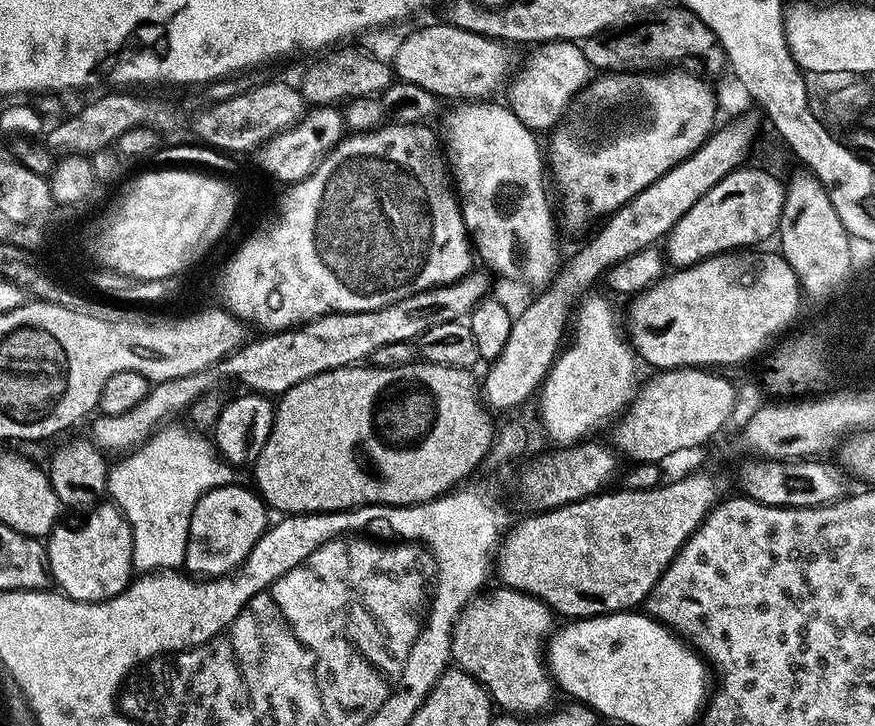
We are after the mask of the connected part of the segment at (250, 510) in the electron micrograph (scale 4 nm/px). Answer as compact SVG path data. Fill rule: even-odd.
M224 484L198 498L190 518L183 567L196 578L219 578L235 573L270 527L269 509L251 487Z

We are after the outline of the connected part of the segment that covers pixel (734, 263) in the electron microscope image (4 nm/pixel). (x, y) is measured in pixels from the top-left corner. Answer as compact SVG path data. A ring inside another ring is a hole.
M775 251L764 252L756 260L756 277L752 277L748 273L748 264L744 260L739 260L736 254L721 254L714 255L708 259L699 260L696 264L688 267L681 267L679 270L671 271L661 277L656 283L649 286L644 292L637 292L635 296L631 297L628 308L628 320L626 316L626 332L630 337L630 343L636 350L637 357L645 365L653 364L653 369L667 370L669 368L703 368L707 369L709 366L716 366L712 364L740 364L743 360L752 360L756 355L767 353L773 347L775 336L777 338L783 337L785 333L792 327L791 324L795 322L796 315L800 312L800 298L802 299L802 291L800 280L797 278L794 270L790 267L784 257L777 254Z

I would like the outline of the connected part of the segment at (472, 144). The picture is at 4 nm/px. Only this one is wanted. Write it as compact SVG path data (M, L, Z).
M467 101L452 108L444 116L444 150L475 251L478 256L480 251L494 274L545 287L559 272L562 257L546 198L546 166L537 135L504 104Z

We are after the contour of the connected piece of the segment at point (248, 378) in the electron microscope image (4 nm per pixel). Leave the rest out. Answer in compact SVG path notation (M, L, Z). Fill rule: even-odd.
M473 270L455 284L443 284L441 288L416 292L415 295L397 300L395 304L376 312L330 312L326 316L319 316L317 320L310 320L307 324L283 332L261 335L261 340L254 341L252 349L241 360L239 355L227 355L201 372L153 383L142 402L138 402L128 412L114 416L97 415L97 420L92 424L92 440L100 447L97 449L108 454L135 452L157 429L167 425L173 419L171 416L176 416L179 412L187 413L199 396L215 388L236 383L241 384L244 387L241 389L248 392L276 398L286 390L298 386L298 382L306 378L314 378L332 368L351 368L367 361L374 350L378 350L378 346L415 341L422 332L422 325L429 326L439 324L440 321L467 317L489 295L489 273L484 272ZM419 320L423 323L421 326Z

